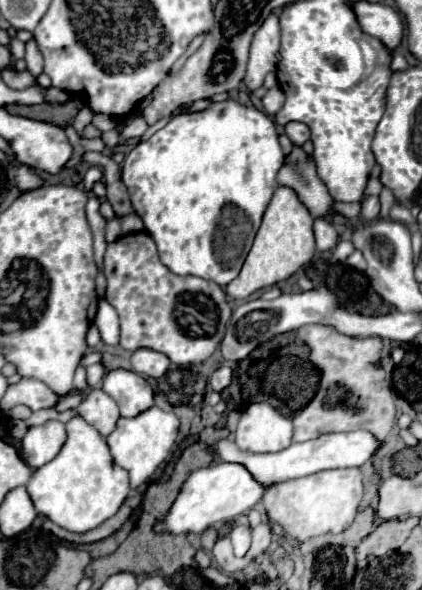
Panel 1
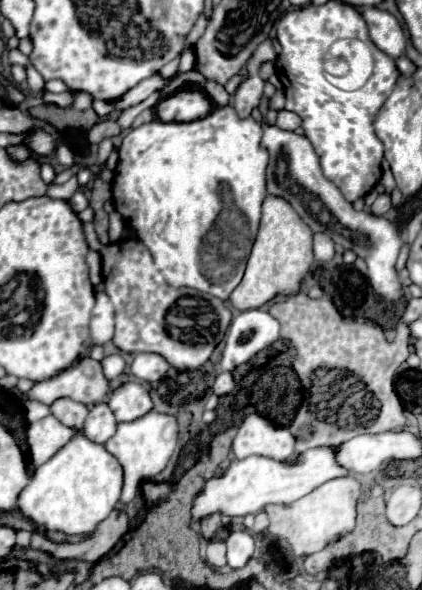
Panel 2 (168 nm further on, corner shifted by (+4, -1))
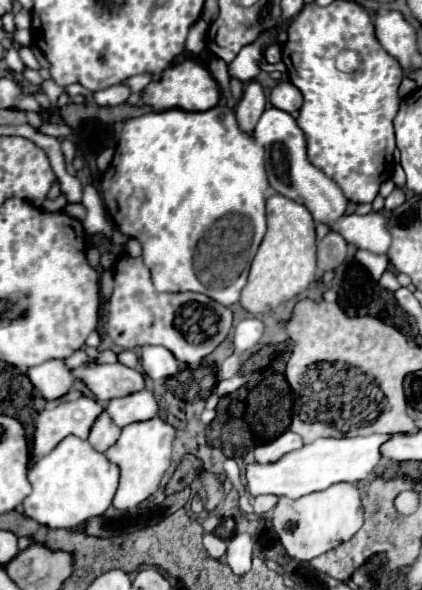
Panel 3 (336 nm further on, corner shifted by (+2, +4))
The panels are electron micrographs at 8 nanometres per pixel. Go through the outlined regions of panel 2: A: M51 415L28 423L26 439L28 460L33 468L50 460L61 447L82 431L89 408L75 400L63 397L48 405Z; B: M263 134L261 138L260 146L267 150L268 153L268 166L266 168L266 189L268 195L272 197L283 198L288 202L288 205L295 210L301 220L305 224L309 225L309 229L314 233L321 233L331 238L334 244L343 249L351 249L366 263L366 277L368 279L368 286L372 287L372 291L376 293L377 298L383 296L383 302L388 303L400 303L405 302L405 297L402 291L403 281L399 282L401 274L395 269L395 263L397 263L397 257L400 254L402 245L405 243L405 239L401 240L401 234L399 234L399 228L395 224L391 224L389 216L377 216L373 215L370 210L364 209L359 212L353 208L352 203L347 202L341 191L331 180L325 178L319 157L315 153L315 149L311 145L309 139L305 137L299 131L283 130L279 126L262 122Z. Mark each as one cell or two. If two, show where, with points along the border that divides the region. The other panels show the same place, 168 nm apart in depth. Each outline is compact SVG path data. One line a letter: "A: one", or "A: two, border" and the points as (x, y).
A: two, border (51, 415), (54, 415), (66, 425), (73, 426), (80, 431)
B: one

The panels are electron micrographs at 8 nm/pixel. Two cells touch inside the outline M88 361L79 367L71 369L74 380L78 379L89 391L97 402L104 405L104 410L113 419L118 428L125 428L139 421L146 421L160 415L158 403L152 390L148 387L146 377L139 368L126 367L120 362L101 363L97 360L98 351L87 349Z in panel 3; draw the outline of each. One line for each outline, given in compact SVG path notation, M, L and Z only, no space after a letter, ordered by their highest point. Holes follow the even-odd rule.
M87 349L87 354L87 363L71 369L70 372L74 380L78 379L78 381L83 383L91 391L91 396L100 404L105 405L111 399L125 397L148 387L148 383L143 383L143 380L146 381L146 377L141 372L141 369L126 367L120 362L101 363L97 360L98 351L95 349Z
M149 387L125 397L111 399L104 405L104 410L118 428L160 415L156 397Z

